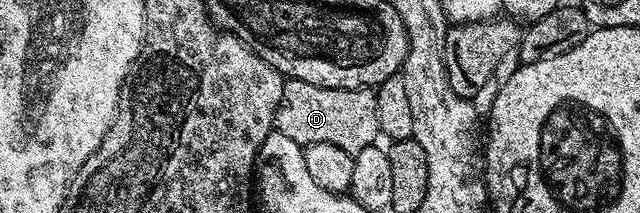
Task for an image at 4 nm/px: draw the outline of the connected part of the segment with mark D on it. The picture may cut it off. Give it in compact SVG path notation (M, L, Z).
M284 79L281 102L275 111L274 131L285 134L285 138L293 138L301 146L315 142L333 142L333 146L341 146L341 150L352 154L372 147L381 133L377 122L377 98L369 88L326 88L325 86L309 86L309 82Z

